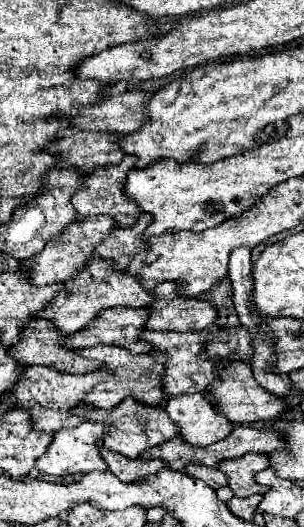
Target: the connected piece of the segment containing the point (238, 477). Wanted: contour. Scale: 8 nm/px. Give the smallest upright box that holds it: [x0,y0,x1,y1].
[218,452,268,498]

